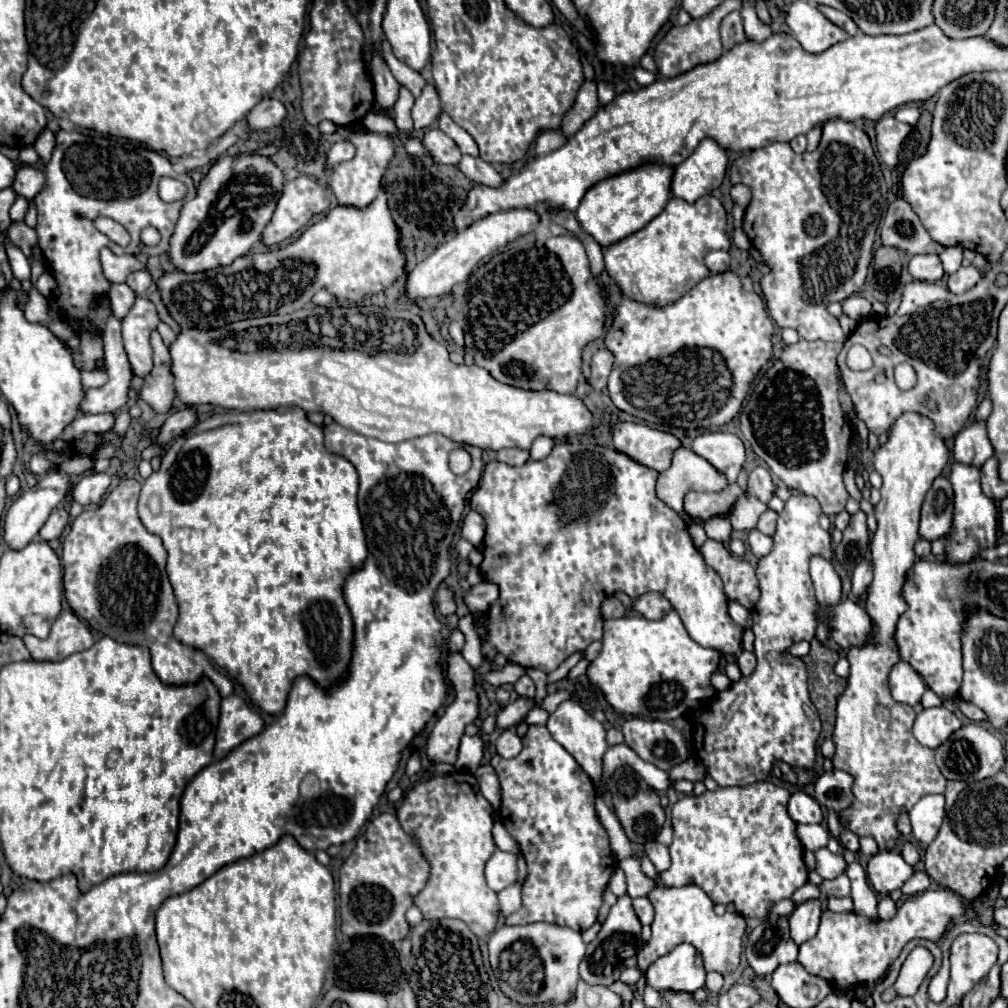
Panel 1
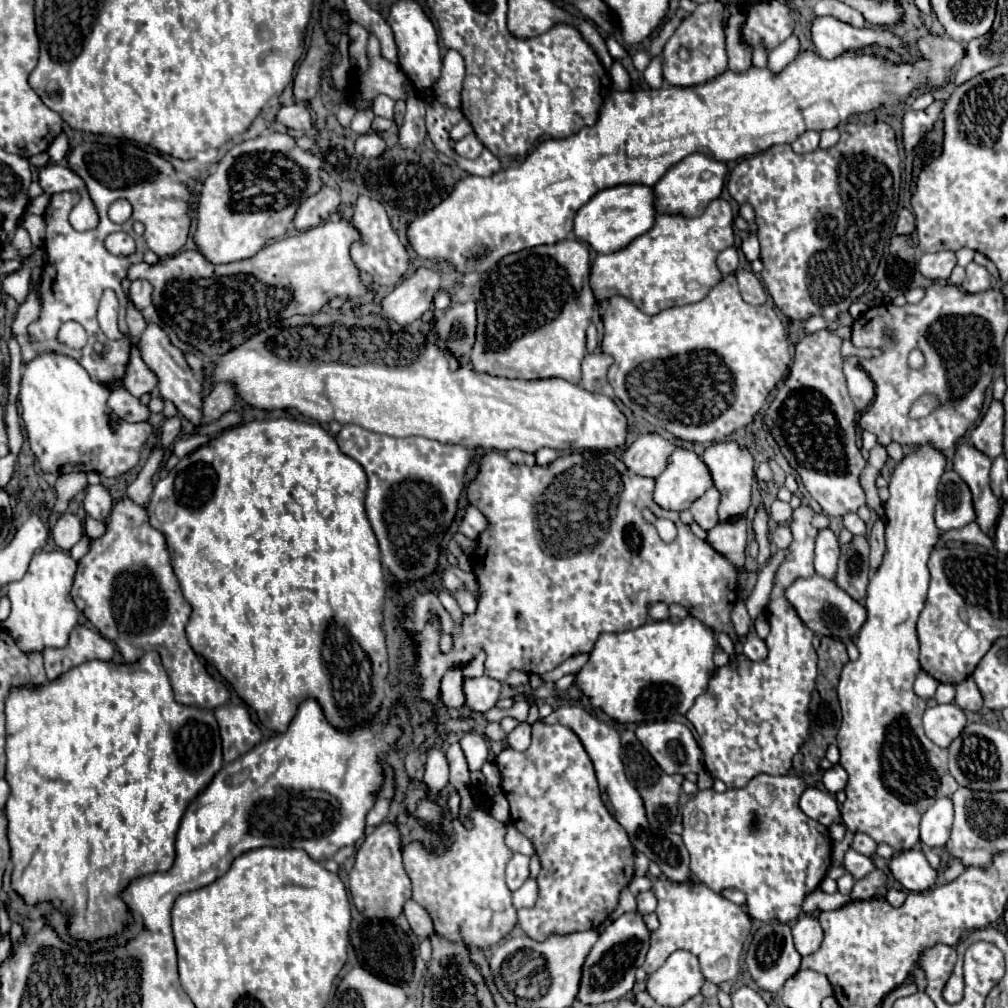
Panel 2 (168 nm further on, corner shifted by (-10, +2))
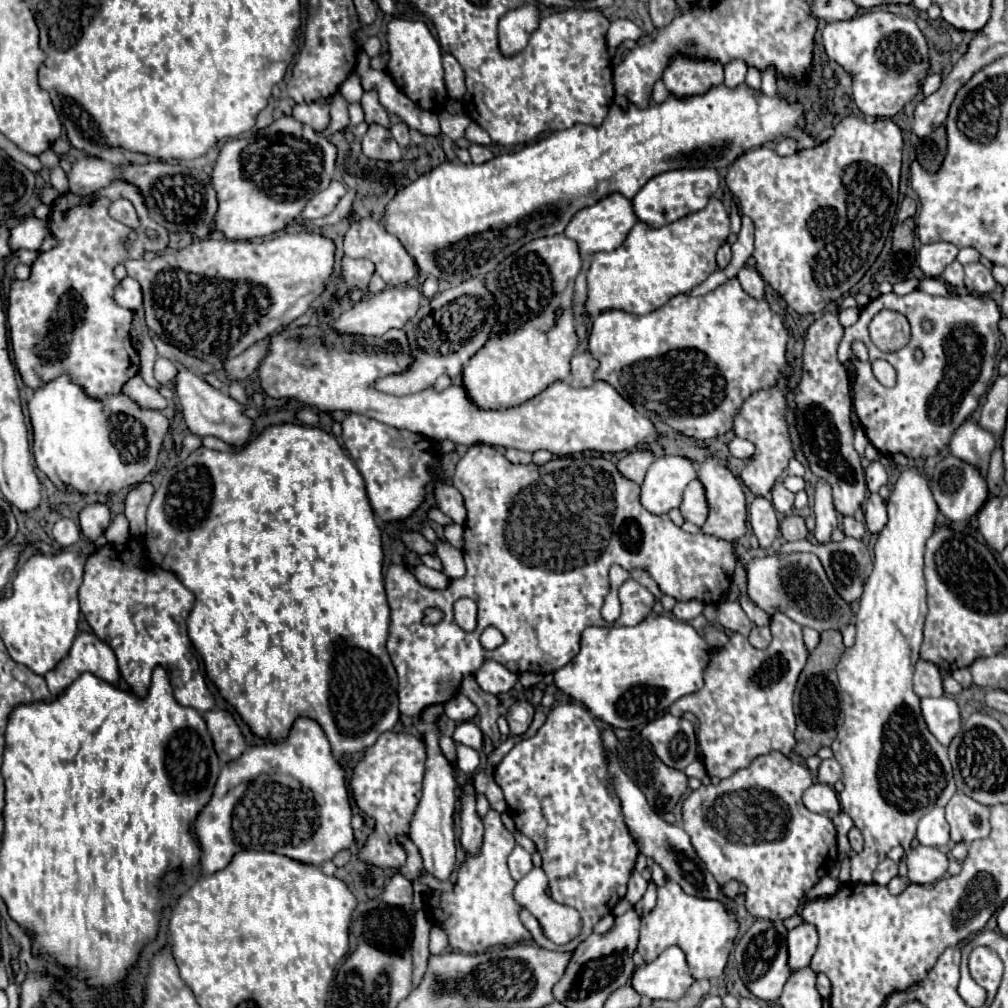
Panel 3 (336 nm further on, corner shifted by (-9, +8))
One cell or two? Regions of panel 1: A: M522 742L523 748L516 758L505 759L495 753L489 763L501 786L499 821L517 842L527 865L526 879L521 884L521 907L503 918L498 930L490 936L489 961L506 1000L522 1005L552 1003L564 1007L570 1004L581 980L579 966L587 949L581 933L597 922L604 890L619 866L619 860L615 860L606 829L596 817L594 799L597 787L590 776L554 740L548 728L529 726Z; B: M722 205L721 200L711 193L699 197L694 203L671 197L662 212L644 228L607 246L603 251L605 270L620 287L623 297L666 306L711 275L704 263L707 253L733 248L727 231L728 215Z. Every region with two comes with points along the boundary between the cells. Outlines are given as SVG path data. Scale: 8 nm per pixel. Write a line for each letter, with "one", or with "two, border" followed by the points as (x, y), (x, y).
A: two, border (503, 922), (515, 925), (534, 921), (547, 921), (549, 923), (565, 925), (581, 932)
B: one

